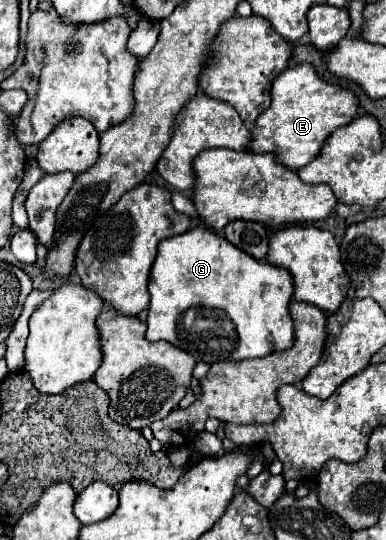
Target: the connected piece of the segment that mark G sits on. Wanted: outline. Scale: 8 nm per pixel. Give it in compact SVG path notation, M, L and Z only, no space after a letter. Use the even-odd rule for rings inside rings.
M193 227L159 243L149 293L147 339L169 341L191 353L197 361L209 365L217 361L243 361L293 345L295 325L289 315L293 297L291 273L253 259L209 229Z

